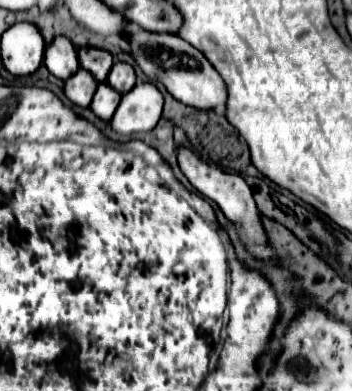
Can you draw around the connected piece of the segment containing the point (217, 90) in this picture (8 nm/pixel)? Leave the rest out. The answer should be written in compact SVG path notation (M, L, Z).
M132 24L128 26L128 42L132 46L130 56L142 68L142 72L150 80L162 82L176 100L206 110L226 108L226 82L222 82L222 76L214 70L214 66L198 48L174 34L154 34L140 28L132 28Z

